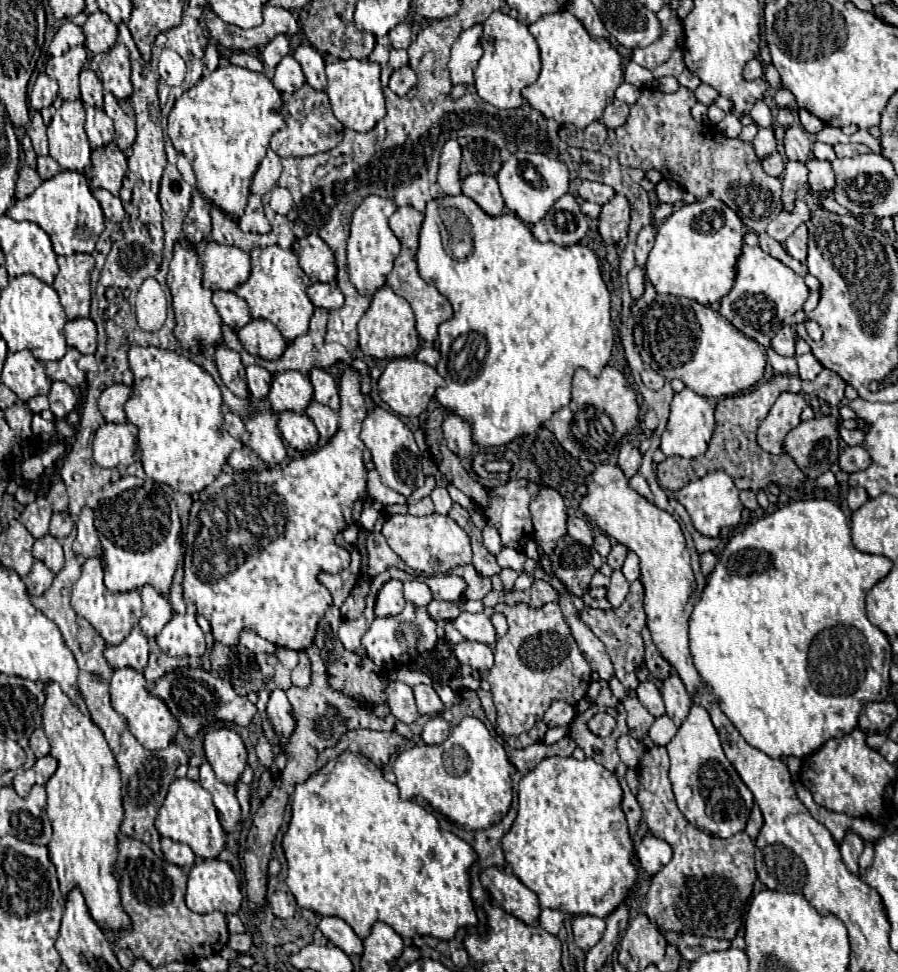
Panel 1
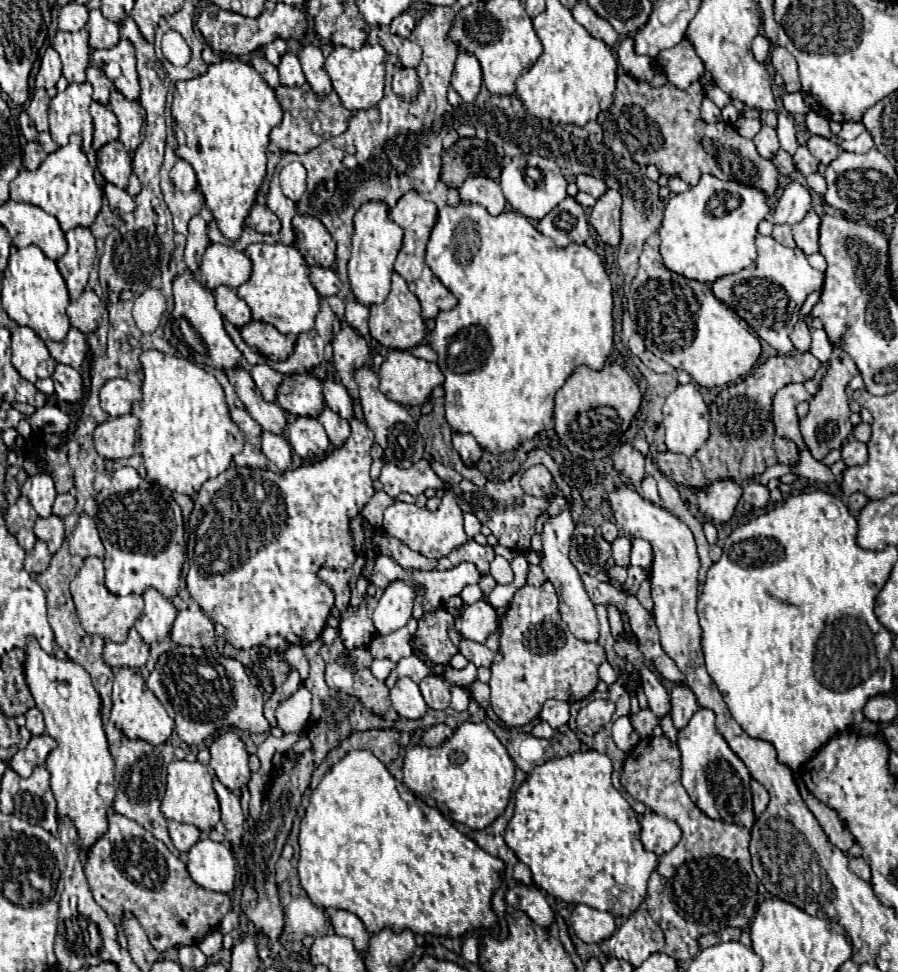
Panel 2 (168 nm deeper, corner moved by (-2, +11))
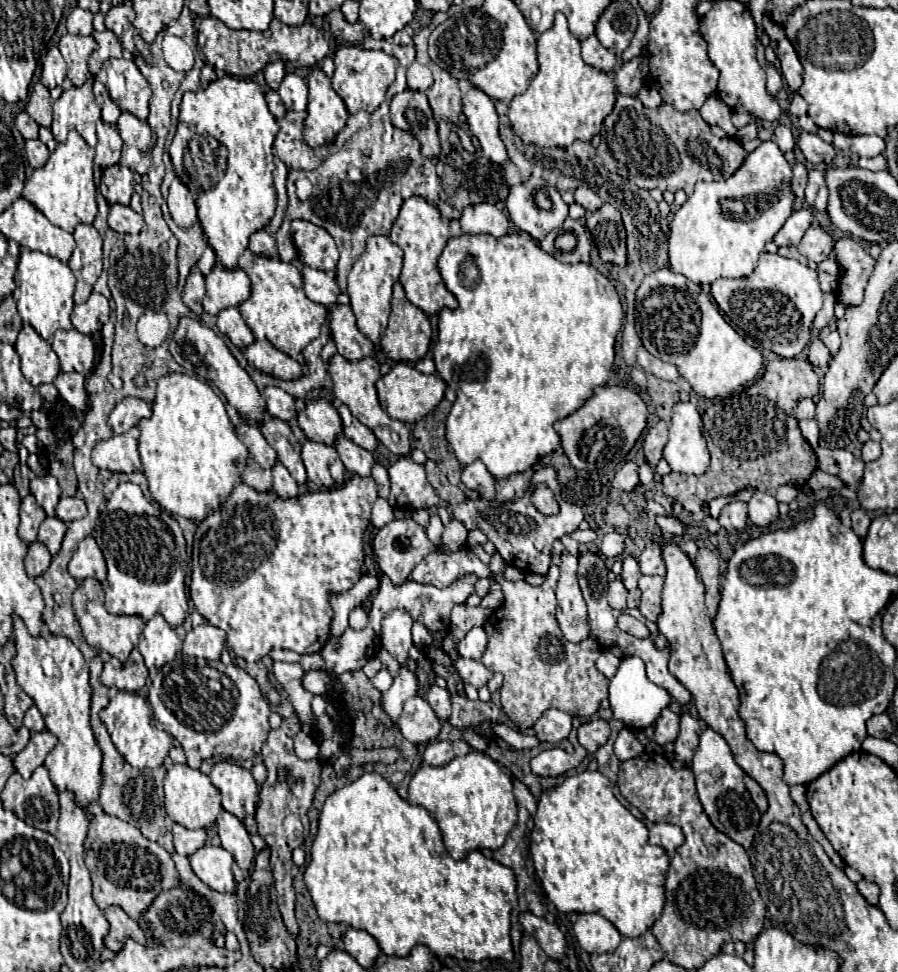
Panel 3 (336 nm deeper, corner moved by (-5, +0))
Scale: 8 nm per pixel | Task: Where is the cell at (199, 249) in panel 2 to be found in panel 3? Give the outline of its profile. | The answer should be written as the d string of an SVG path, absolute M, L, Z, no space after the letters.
M194 264L190 274L188 274L188 280L186 280L186 286L184 286L184 292L182 292L182 300L198 316L202 314L202 298L204 298L204 294L206 294L204 274L200 272L198 264Z

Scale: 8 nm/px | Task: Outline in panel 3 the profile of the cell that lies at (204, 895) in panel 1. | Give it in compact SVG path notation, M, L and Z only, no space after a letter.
M202 846L190 856L192 872L216 892L234 892L236 880L232 876L232 854L218 846Z

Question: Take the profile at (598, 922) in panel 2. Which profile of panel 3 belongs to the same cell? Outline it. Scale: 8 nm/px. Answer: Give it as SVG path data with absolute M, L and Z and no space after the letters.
M578 914L578 920L574 922L574 934L578 944L588 954L614 952L622 942L622 934L616 930L616 926L600 914Z

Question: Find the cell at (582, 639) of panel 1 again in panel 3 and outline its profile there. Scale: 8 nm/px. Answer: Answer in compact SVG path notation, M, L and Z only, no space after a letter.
M568 550L562 552L560 580L556 586L556 598L558 598L556 618L564 638L570 642L582 642L590 636L586 602L582 598L582 592L576 580L576 568L578 568L578 558L572 556Z

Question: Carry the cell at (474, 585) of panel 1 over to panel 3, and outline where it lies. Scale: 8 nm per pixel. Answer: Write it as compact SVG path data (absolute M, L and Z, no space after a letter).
M458 550L454 554L428 554L412 572L410 580L420 584L448 586L464 574L476 574L478 578L490 578L490 568L476 558L470 550Z

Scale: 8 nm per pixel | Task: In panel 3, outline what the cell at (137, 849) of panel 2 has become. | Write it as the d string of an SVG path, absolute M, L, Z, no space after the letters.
M96 812L92 816L84 848L84 862L94 884L94 902L100 910L108 906L120 906L130 918L140 922L160 892L180 886L172 856L160 844L144 838L138 828L120 818L108 816L106 812Z

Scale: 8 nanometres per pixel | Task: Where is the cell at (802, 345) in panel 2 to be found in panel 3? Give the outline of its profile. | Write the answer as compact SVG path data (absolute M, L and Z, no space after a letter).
M814 340L806 346L806 352L808 352L808 360L818 366L818 368L826 368L828 366L828 360L830 360L830 354L828 354L828 348L820 342L820 340Z

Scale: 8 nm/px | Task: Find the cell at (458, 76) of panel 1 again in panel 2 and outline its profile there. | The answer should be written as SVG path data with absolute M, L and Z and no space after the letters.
M459 51L451 85L463 97L465 103L475 103L479 89L483 85L483 79L481 79L481 65L471 53Z

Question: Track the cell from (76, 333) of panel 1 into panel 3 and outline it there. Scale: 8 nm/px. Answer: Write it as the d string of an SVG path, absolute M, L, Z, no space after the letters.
M92 292L92 296L72 310L72 324L82 334L94 334L108 322L110 306L102 294Z

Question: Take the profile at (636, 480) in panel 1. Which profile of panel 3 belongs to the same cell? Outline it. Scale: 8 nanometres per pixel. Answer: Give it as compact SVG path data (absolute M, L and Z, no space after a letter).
M664 514L664 516L656 516L658 526L662 528L664 534L672 534L672 536L684 536L684 528L674 520L674 516Z

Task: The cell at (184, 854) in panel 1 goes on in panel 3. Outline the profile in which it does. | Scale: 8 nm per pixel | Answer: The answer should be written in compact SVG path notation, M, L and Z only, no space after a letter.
M174 824L174 846L180 856L192 856L206 842L206 830L186 830L184 826Z

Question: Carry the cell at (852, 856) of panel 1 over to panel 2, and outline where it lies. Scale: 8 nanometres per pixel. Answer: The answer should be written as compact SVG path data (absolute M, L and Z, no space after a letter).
M861 857L849 859L849 869L851 869L857 877L861 877L861 879L865 879L865 881L871 881L871 869L869 869L869 865L867 865Z

